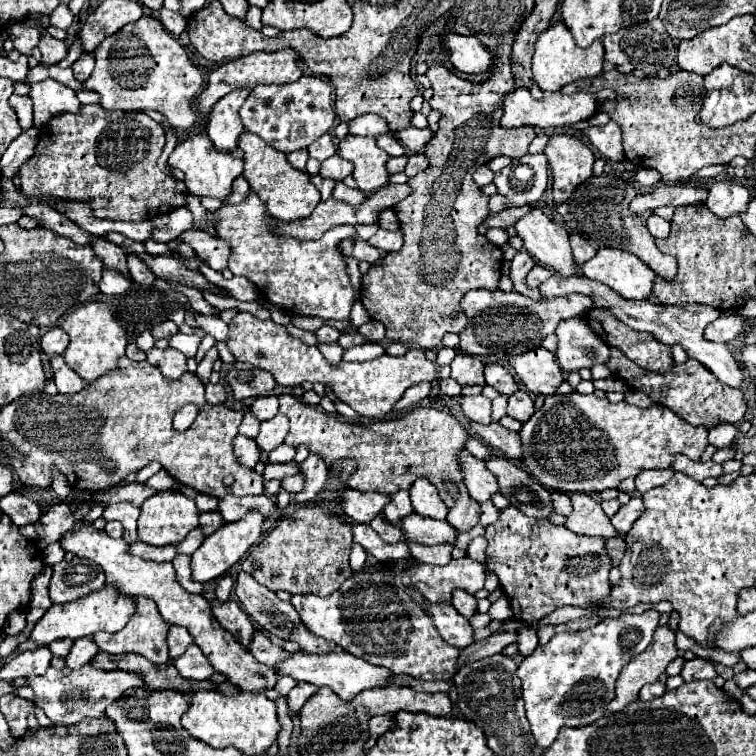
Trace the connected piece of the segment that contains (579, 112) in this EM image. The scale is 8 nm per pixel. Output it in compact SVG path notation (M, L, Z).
M515 88L511 96L503 98L503 116L499 126L501 128L519 128L519 126L539 126L539 128L559 128L559 126L573 126L581 120L589 120L597 112L597 100L591 92L575 92L565 96L561 92L545 92L541 100L533 100L525 88Z

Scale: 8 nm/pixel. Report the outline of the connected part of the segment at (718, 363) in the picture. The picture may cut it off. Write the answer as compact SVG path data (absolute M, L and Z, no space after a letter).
M551 276L547 282L541 284L541 294L547 298L555 298L555 296L565 296L569 292L579 292L585 294L593 300L593 308L597 310L609 310L617 320L621 320L623 324L627 324L633 330L639 332L649 332L651 336L655 336L659 342L663 344L679 344L689 358L695 358L699 362L703 362L721 384L727 384L731 388L743 390L745 388L745 380L747 374L743 372L739 360L733 356L733 352L727 348L727 344L713 344L707 342L703 338L703 330L709 322L713 322L721 312L717 308L711 306L683 306L683 308L675 308L675 306L665 306L665 304L655 304L651 300L627 300L621 294L617 294L615 290L607 288L607 284L595 282L595 280L587 280L585 276L571 276L567 280L563 280L561 276Z

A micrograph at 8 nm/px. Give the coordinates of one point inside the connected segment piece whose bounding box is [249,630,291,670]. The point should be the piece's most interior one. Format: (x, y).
(267, 653)

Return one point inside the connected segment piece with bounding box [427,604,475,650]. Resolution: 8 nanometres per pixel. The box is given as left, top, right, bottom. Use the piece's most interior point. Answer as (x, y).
(453, 628)

